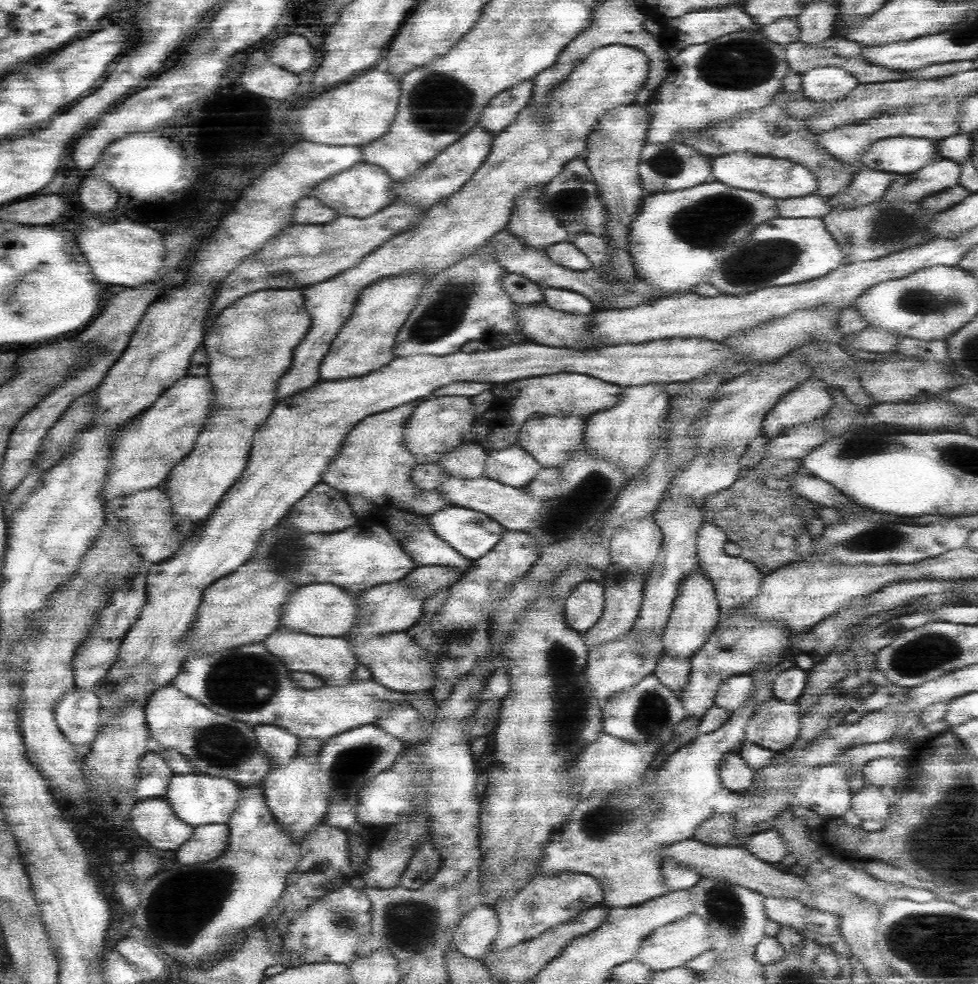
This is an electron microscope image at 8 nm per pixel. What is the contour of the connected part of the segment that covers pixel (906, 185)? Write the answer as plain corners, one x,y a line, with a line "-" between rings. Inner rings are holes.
940,156
938,162
930,162
922,170
914,174
902,174
888,188
884,202
920,202
928,194
936,194
960,184
962,164
954,160
946,160

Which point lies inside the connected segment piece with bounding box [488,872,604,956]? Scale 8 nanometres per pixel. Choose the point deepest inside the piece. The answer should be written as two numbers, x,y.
547,901

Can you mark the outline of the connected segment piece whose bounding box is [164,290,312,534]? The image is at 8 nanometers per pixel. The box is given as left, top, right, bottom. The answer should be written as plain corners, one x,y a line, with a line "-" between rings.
262,290
258,294
248,294
234,302
234,306
226,306
222,314
216,318
210,334
204,336
206,342
206,356
210,358
208,364
208,378
214,384
214,400
210,420
206,428
198,436
194,450
168,474
164,480
164,490
174,506
174,524
182,524
184,520
198,522
192,534
196,534
202,524
210,518
216,506
222,502
224,494
238,482
244,474
250,458
252,436
260,430
260,426
270,418
276,404
280,404
276,396
276,386
282,376
292,366
292,356
296,348
304,342
306,334
312,328
312,318
306,314
306,296
298,290

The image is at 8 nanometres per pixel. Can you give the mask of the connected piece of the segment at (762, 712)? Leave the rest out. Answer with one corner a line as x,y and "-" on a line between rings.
788,700
766,702
746,726
746,742
762,746
772,754
786,754
800,734
800,710

